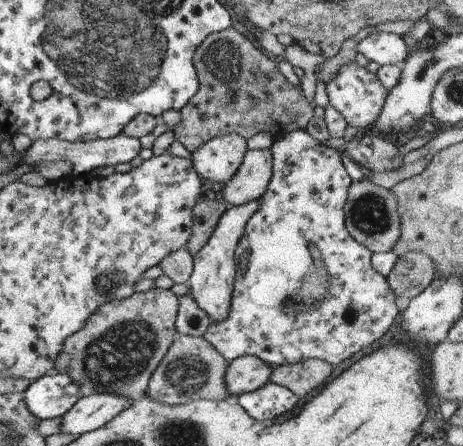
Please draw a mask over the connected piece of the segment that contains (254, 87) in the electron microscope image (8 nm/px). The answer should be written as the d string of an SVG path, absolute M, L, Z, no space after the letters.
M230 28L220 32L213 32L202 41L196 49L193 58L199 80L198 92L191 101L181 110L182 119L174 129L175 141L178 141L190 153L196 152L208 141L220 135L236 133L244 140L248 140L260 132L272 134L275 139L295 130L305 130L315 115L314 108L303 95L303 91L294 88L280 73L273 61L263 50L258 49L248 37L240 31Z

